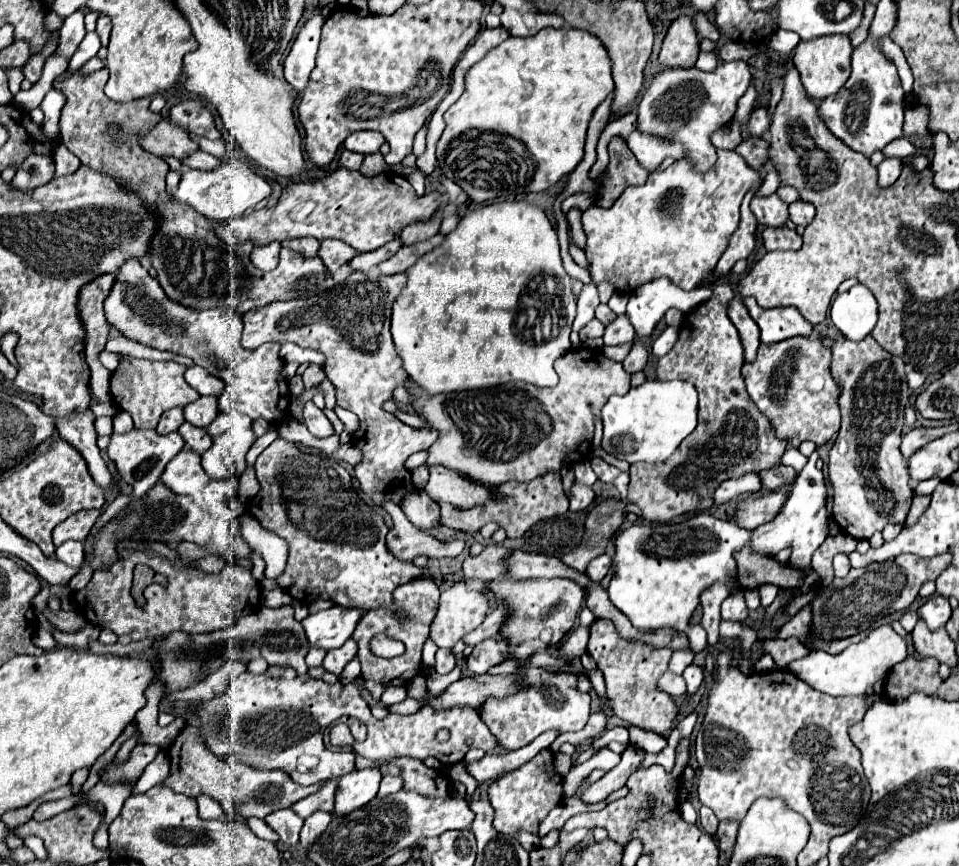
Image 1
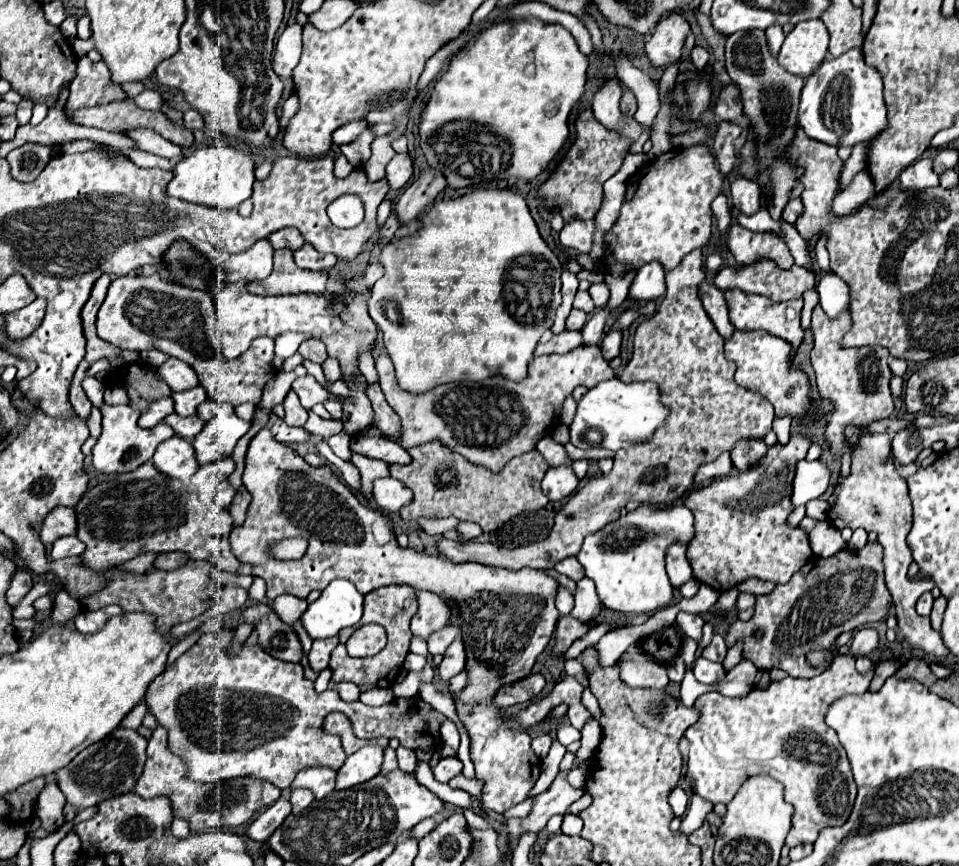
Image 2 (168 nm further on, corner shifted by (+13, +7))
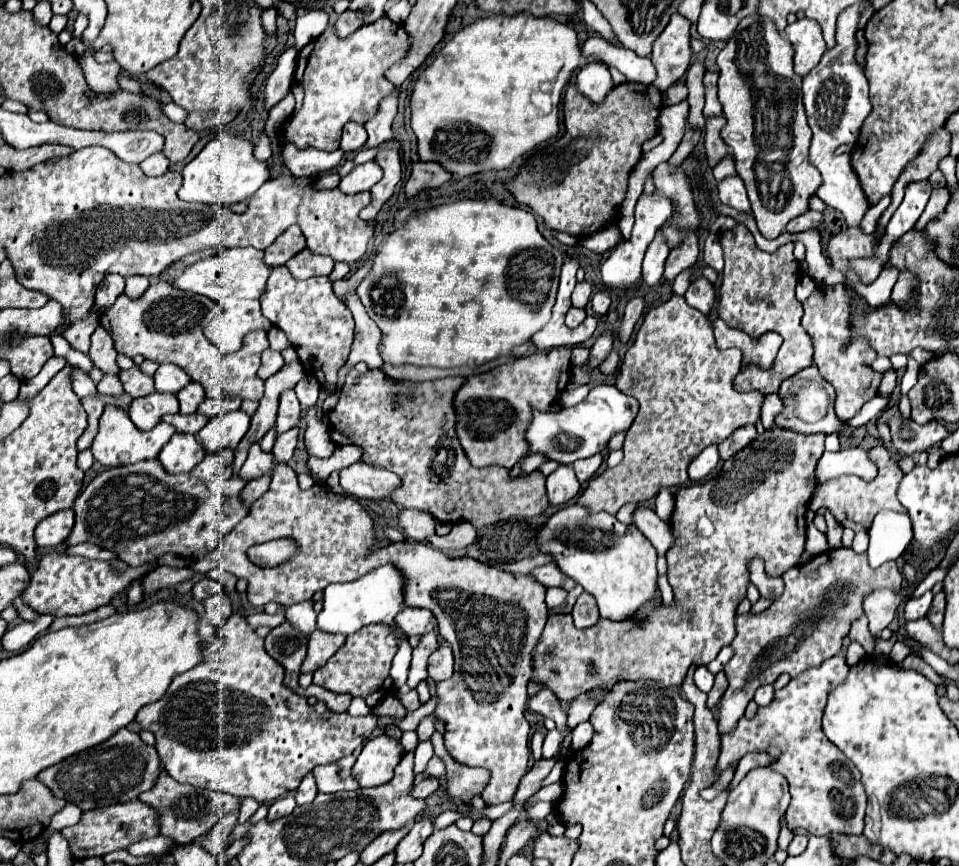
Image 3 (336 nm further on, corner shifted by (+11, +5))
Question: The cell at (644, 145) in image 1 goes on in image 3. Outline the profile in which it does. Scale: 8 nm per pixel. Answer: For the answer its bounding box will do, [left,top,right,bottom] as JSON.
[576,63,614,103]

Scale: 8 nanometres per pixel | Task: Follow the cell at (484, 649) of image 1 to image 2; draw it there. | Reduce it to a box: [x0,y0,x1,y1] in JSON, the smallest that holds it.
[436,639,466,681]

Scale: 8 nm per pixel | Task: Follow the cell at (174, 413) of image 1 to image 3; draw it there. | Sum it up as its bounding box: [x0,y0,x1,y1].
[128,393,178,431]

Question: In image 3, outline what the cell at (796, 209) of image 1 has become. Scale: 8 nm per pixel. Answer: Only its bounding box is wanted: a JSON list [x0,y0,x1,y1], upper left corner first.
[786,209,822,233]

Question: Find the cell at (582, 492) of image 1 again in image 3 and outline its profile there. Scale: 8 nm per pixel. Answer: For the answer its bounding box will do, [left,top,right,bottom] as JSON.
[546,465,580,505]

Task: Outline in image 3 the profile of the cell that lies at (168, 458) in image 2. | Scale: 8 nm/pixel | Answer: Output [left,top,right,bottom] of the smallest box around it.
[158,433,206,473]

